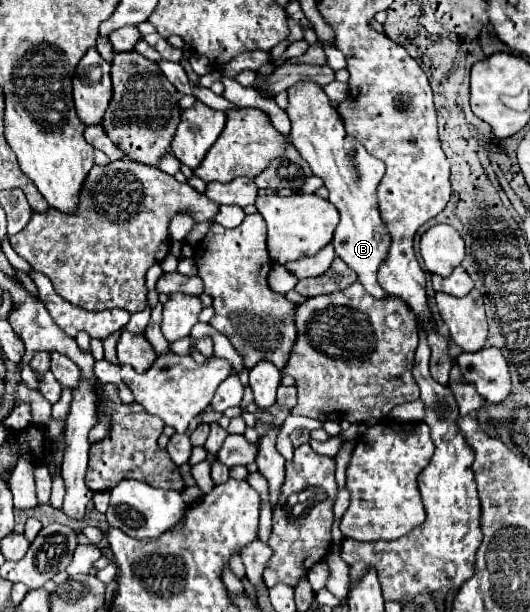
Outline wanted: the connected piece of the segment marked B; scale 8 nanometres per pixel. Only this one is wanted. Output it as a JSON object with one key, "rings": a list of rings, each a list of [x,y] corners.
{"rings":[[[296,82],[288,88],[286,114],[292,122],[292,144],[310,164],[314,176],[324,180],[330,202],[340,212],[340,222],[332,240],[336,254],[358,274],[358,280],[368,294],[374,298],[388,298],[388,292],[376,280],[378,268],[390,248],[390,234],[380,218],[376,198],[376,186],[384,176],[384,162],[372,158],[356,138],[346,134],[338,112],[330,106],[324,90],[314,82]]]}

